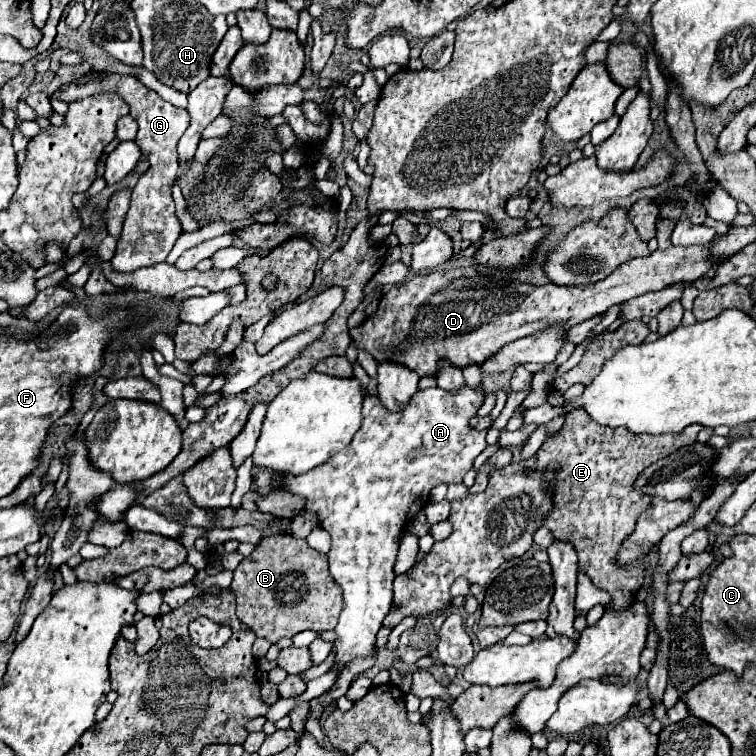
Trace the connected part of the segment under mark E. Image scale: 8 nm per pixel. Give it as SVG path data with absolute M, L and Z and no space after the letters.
M572 410L564 420L562 430L540 446L536 454L536 470L554 472L556 482L552 488L554 508L544 516L542 526L548 528L556 540L568 538L568 542L576 546L578 574L586 574L596 588L606 590L612 596L610 604L604 606L606 610L628 610L648 574L644 564L616 564L616 554L624 538L634 532L636 518L652 504L648 496L634 490L634 480L656 460L672 454L680 446L692 444L700 430L702 426L688 426L680 434L660 436L626 432L620 440L616 430L600 426L588 418L584 410Z

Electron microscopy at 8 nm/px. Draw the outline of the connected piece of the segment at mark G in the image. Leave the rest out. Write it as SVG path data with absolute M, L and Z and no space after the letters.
M92 72L92 78L68 82L60 86L52 98L54 100L64 100L64 102L74 102L80 98L88 98L94 94L104 94L104 92L116 92L120 98L126 100L130 106L130 116L138 122L138 134L136 134L136 144L140 146L142 154L148 156L150 168L140 176L138 184L132 188L132 198L130 198L130 208L124 220L122 236L118 240L118 248L114 258L110 260L112 270L116 272L132 272L142 266L152 266L156 262L164 262L166 256L170 254L174 242L182 234L182 226L174 214L174 198L172 198L172 184L178 174L178 162L176 162L176 142L182 138L190 124L190 116L184 108L176 108L174 104L166 102L160 98L154 90L146 88L138 78L126 74L116 74L116 72Z

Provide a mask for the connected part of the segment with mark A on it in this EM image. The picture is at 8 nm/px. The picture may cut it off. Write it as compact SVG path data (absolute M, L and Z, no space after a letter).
M438 386L418 390L408 406L400 412L384 410L376 394L368 394L362 406L362 426L354 434L352 442L340 450L332 460L312 468L302 476L272 472L272 478L280 484L282 490L288 490L306 500L304 510L316 512L320 526L332 536L332 548L328 552L330 574L340 584L344 592L344 608L340 612L338 624L334 628L336 640L332 644L334 662L330 672L336 676L356 658L374 656L376 632L382 626L386 612L392 606L392 582L394 582L394 564L398 554L398 538L406 528L406 522L412 520L418 506L422 508L424 494L438 484L460 484L466 472L472 468L474 458L488 448L486 432L480 432L470 426L470 418L476 416L478 408L484 402L484 390L462 386L460 390L448 392Z

